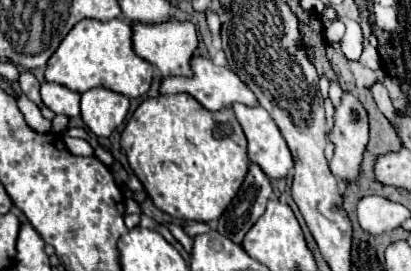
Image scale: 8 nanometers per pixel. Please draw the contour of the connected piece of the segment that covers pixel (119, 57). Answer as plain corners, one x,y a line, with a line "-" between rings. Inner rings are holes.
118,17
106,23
96,19
82,19
80,23
76,23
74,29
62,39
56,53
50,57
44,75
46,81
60,83
76,93
84,93
92,87
108,87
132,99
148,93
154,69
134,53
132,25
126,19

